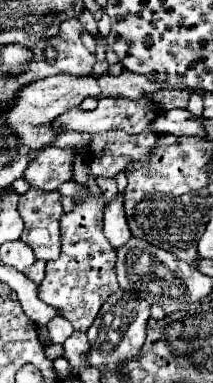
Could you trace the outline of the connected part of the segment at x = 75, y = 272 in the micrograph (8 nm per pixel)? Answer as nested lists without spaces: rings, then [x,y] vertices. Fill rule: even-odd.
[[[85,185],[77,197],[73,197],[75,209],[71,213],[61,215],[61,255],[55,261],[47,263],[45,279],[39,285],[39,297],[63,311],[63,317],[71,321],[75,331],[87,331],[95,321],[101,305],[107,301],[111,293],[119,289],[115,275],[115,249],[109,245],[103,233],[101,213],[105,209],[105,197],[93,197],[89,187]]]

